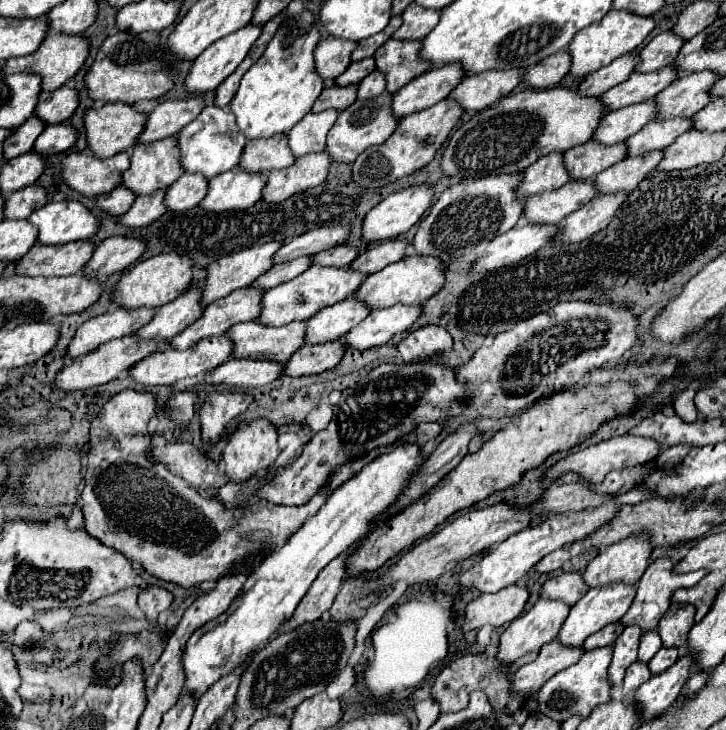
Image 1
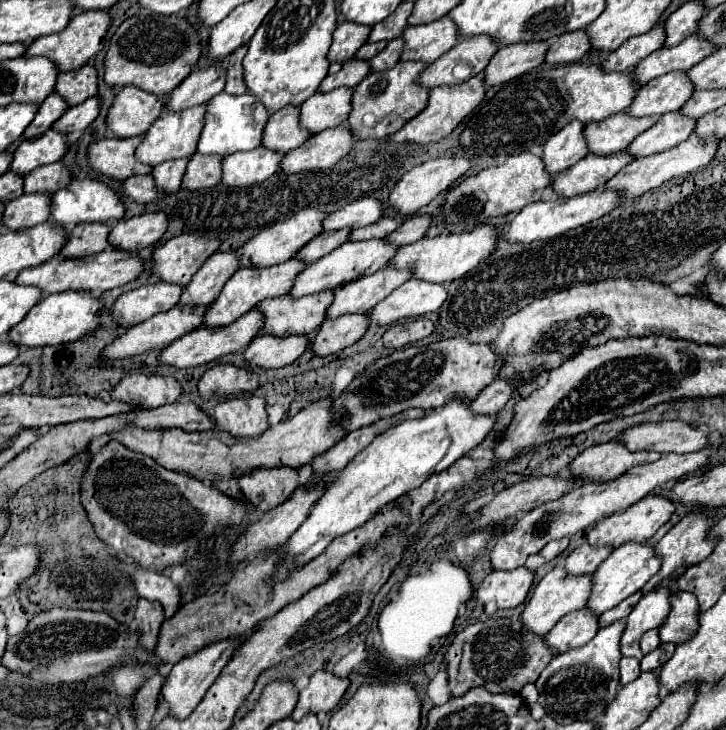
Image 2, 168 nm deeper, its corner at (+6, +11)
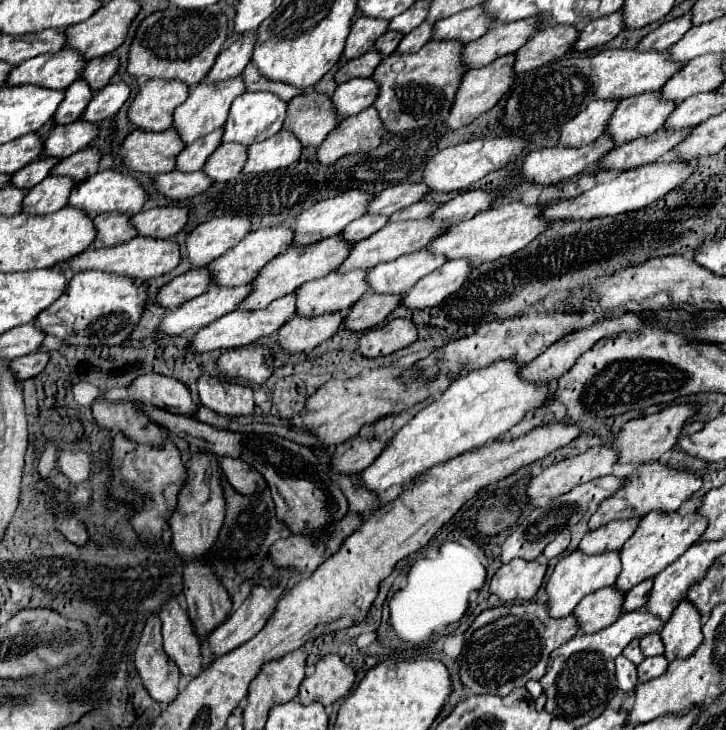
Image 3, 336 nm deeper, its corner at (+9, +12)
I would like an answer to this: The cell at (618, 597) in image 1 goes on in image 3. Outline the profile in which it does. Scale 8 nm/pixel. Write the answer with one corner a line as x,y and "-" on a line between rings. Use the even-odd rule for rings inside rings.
653,512
651,516
641,518
633,536
619,550
621,572
619,572
613,588
619,592
629,592
635,584
653,578
665,566
675,562
691,544
695,544
703,532
705,532
705,518
697,516
695,512
691,512
683,518
677,516
677,512
671,512
669,516
657,516

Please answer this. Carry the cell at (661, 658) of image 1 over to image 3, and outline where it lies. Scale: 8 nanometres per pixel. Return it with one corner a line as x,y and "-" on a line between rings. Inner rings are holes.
663,654
645,658
645,660
637,666
637,670
639,670
639,680
641,680
641,682
647,682
647,680
653,680
653,678
661,676
661,674
667,670
667,664
669,664
669,662
665,660

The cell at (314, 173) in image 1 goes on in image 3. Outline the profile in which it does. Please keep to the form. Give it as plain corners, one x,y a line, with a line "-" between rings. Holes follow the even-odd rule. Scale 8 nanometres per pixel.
373,106
365,108
355,116
343,118
317,148
315,158
321,164
333,164
341,156
369,152
379,146
379,132
381,120
377,116
377,110

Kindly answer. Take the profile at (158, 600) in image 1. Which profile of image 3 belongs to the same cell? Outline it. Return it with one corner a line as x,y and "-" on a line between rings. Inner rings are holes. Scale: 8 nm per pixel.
151,614
147,618
145,628
139,636
135,650
135,668
153,700
169,704
177,698
179,668
163,650
161,620
157,614

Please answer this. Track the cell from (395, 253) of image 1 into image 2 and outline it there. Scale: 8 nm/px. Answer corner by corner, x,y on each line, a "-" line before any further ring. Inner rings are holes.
414,215
414,217
408,217
404,221
404,225
400,229
396,229
390,237
386,237
386,241
402,247
402,245
408,245
408,243
414,243
414,241
422,239
428,233
430,227
432,227
430,215

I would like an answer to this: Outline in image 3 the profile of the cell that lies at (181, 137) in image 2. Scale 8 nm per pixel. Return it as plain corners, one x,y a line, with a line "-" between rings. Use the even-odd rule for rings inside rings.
225,80
225,82
217,82
217,84
205,84
205,82
197,84
197,88
191,90
189,98
181,106
175,108
171,128
179,134
183,144
193,144
193,140
199,140
201,136
207,136
209,132
213,132
213,130
221,128
221,124
225,124
229,104
241,92
245,92
245,88
241,88
241,80

